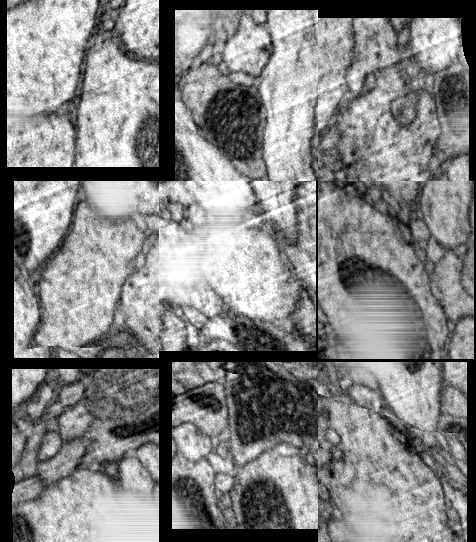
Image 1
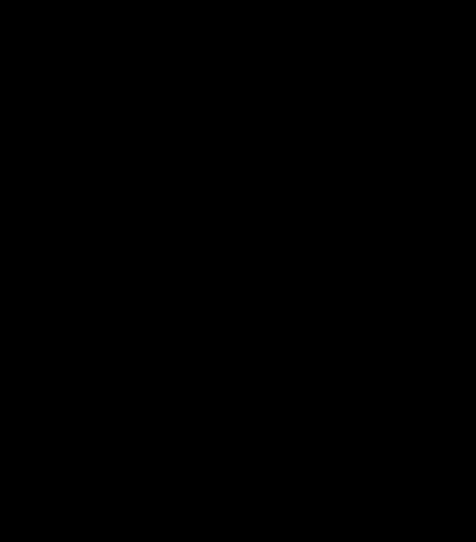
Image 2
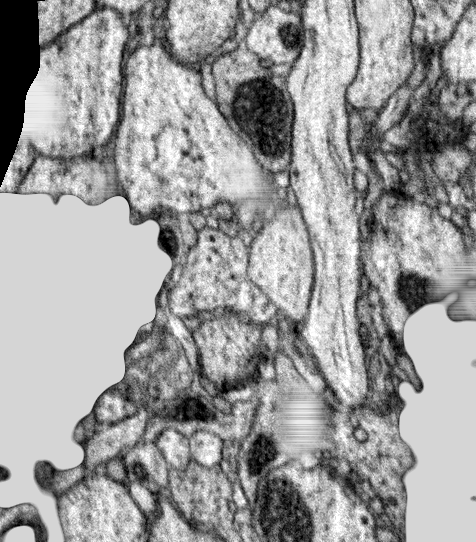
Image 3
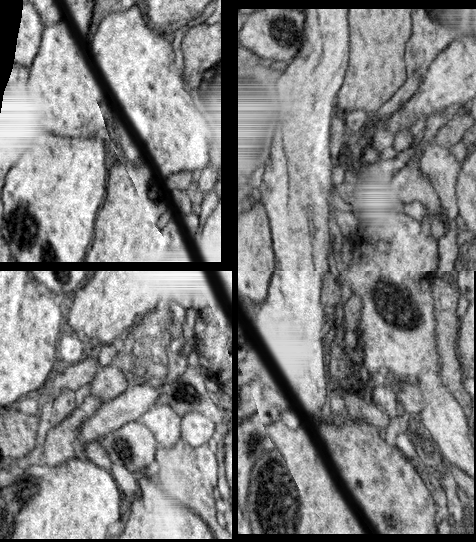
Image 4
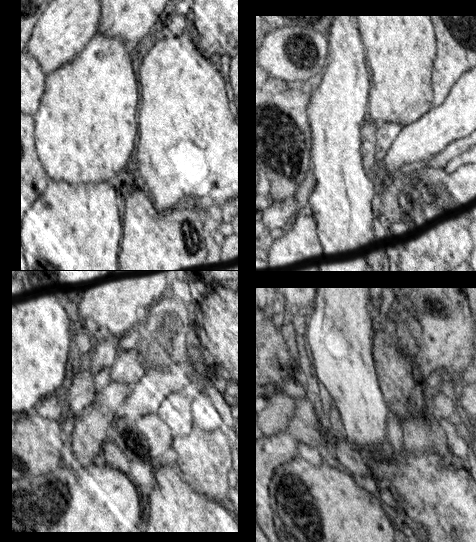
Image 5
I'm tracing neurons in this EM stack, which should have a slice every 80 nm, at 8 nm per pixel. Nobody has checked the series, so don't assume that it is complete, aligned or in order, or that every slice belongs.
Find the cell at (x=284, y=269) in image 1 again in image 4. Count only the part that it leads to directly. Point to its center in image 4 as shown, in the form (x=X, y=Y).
(x=245, y=260)

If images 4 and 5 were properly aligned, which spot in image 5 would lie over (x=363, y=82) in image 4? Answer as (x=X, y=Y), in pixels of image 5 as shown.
(x=386, y=100)

